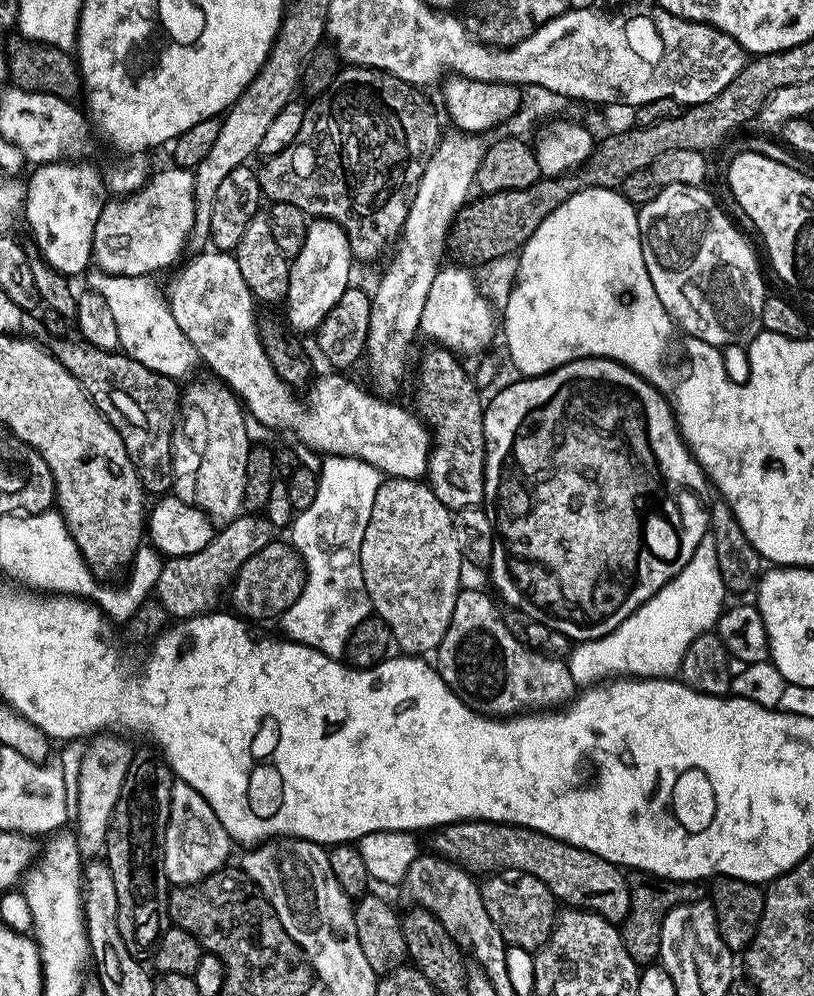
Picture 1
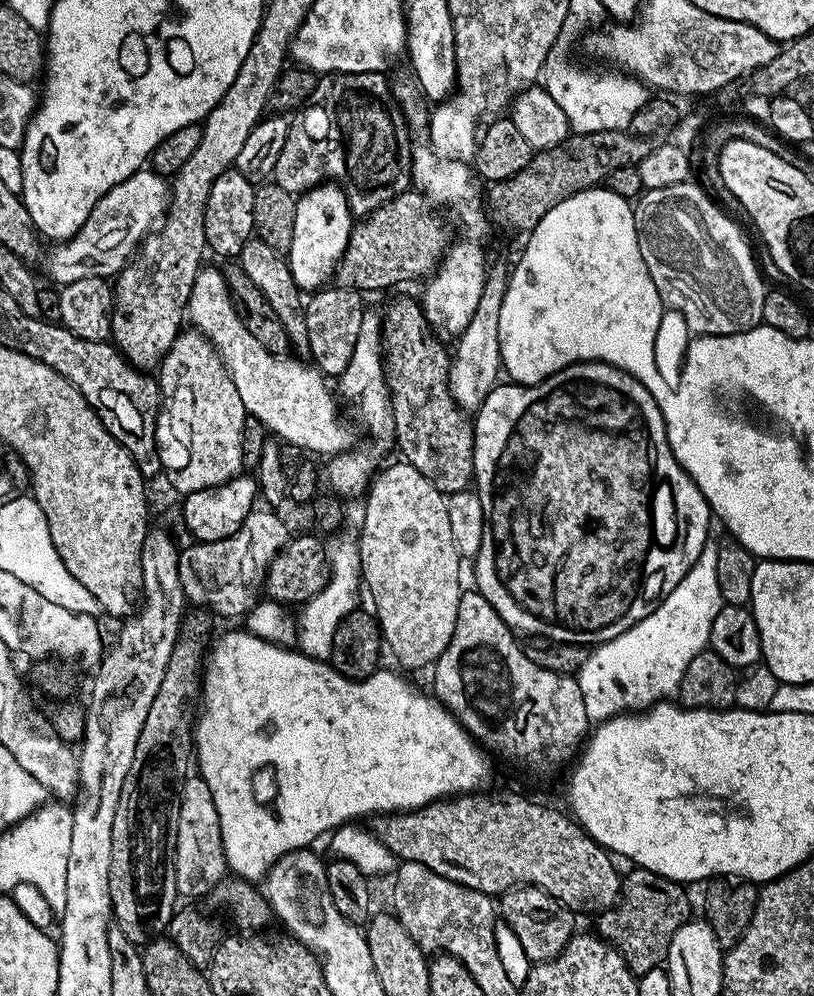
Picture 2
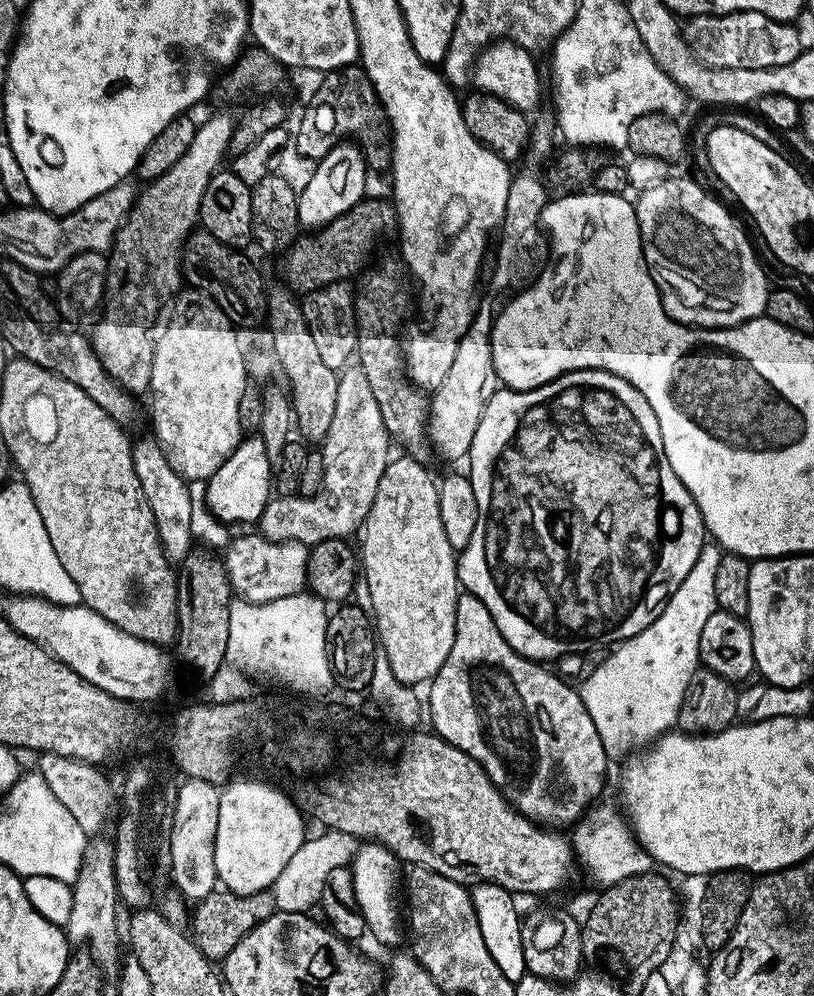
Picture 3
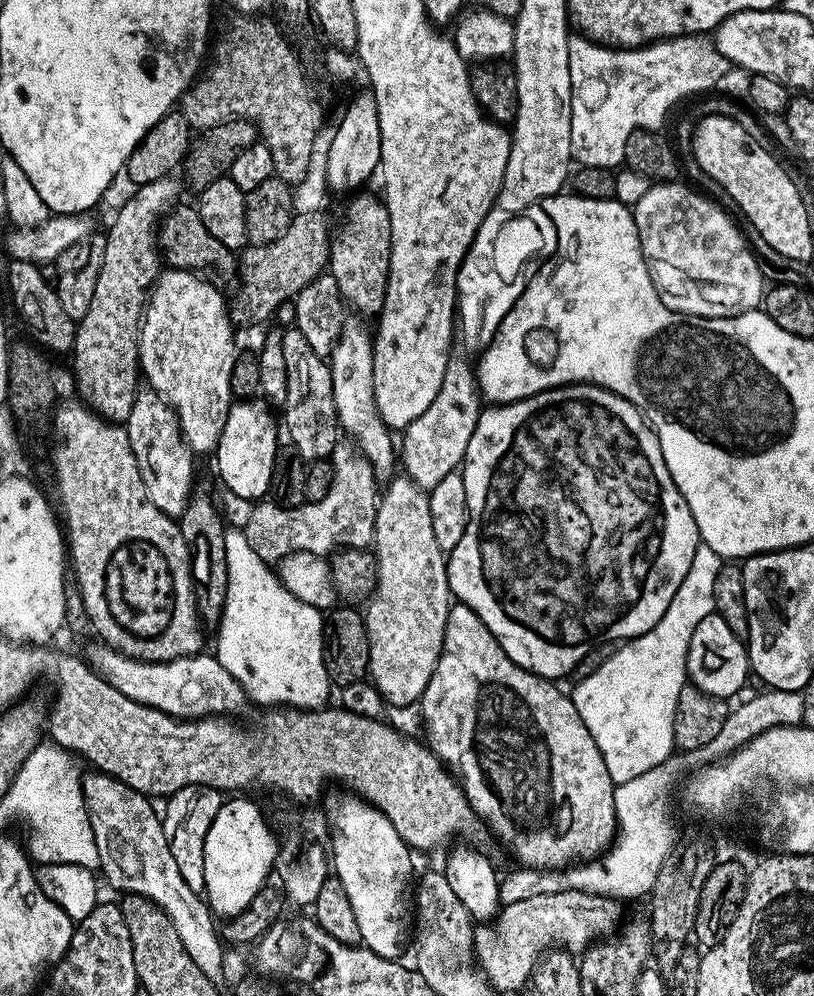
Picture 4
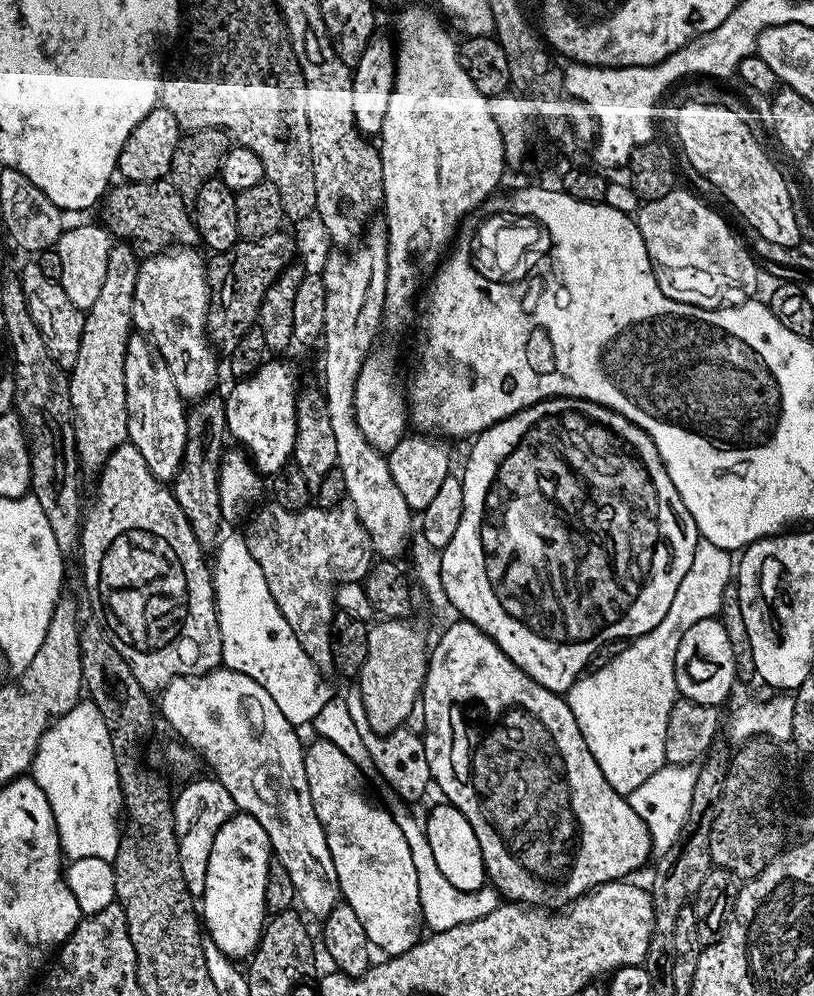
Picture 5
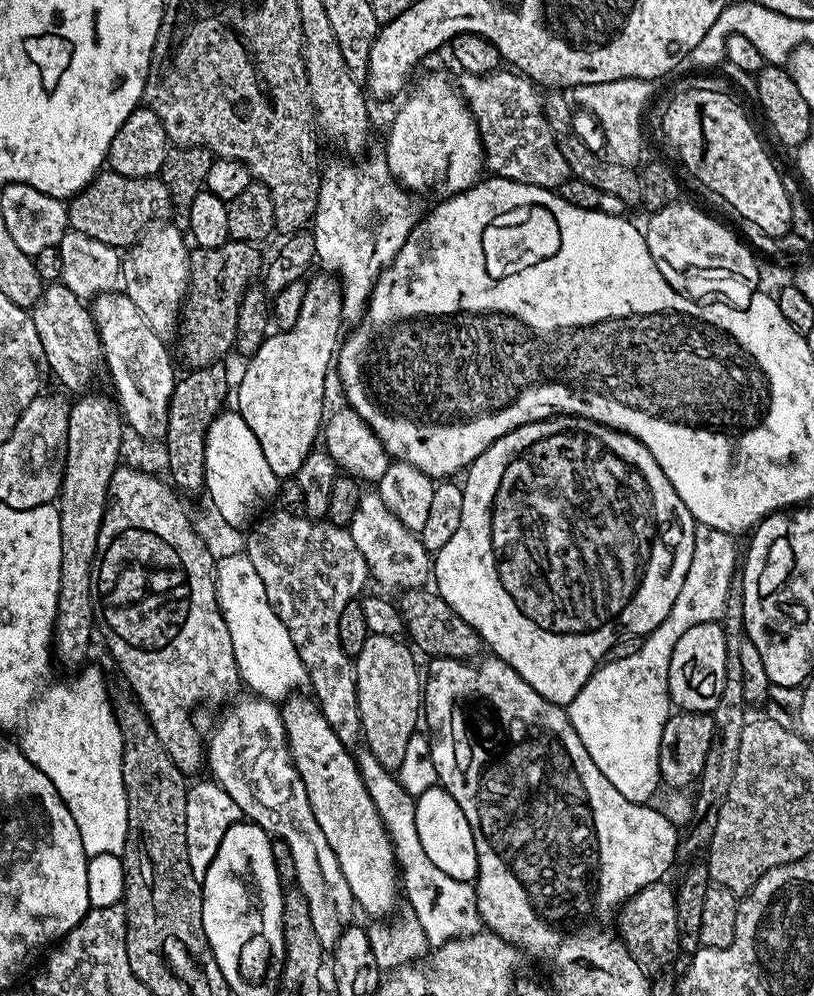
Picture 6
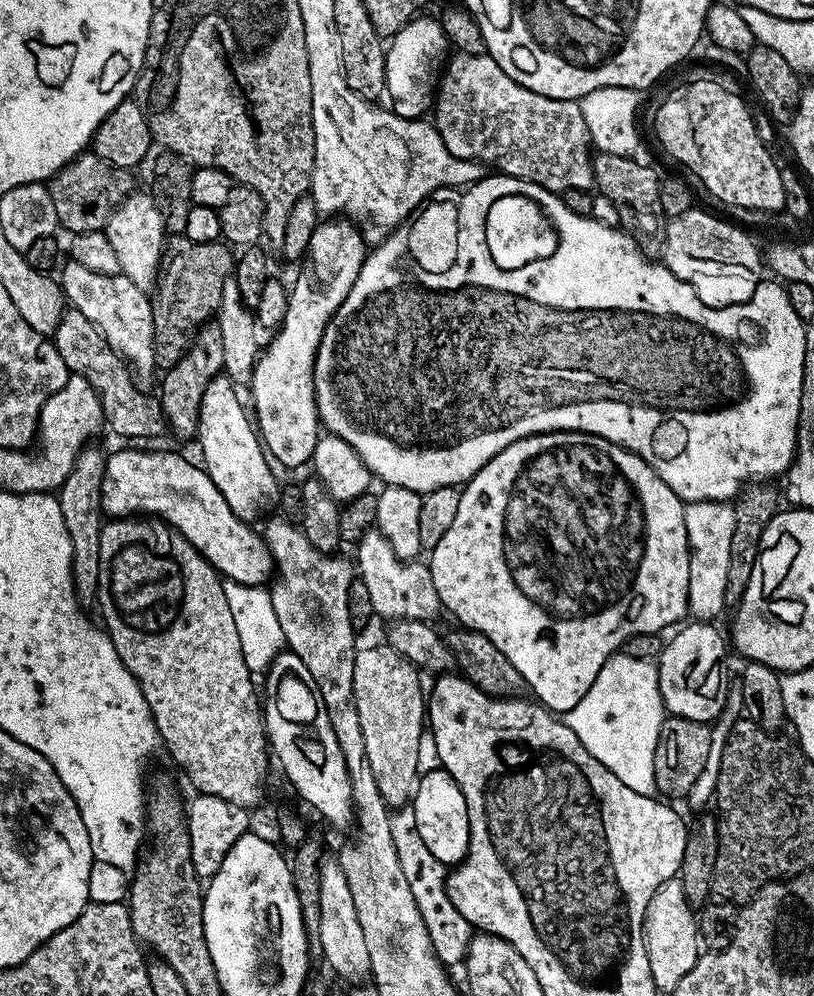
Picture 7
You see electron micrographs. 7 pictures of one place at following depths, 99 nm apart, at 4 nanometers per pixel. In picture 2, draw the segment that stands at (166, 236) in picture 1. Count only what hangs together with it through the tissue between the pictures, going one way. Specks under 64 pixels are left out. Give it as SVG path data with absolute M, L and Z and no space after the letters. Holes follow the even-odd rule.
M151 170L130 174L118 186L111 188L96 203L90 218L69 240L57 243L52 253L47 253L47 278L53 285L63 286L78 282L78 278L103 276L115 278L136 255L145 236L163 221L170 203L170 184L165 177Z

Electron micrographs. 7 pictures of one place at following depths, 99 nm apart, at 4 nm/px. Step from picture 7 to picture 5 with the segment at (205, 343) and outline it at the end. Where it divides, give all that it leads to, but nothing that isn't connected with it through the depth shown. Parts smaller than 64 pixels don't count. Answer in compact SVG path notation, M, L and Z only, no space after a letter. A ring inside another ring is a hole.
M209 394L204 399L195 401L187 409L186 450L182 454L180 469L176 471L175 478L170 481L174 498L178 506L182 506L182 514L186 514L186 522L190 522L190 530L194 530L194 538L198 538L201 546L212 546L217 543L221 535L220 524L222 525L224 520L218 482L220 463L226 451L224 440L226 441L228 423L224 413L225 397L216 395Z

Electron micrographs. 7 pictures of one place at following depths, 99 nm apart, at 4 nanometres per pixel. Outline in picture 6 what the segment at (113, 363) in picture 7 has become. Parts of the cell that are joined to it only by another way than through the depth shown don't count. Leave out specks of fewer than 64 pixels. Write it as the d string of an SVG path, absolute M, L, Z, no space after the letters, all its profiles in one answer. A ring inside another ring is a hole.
M49 283L42 299L31 309L32 321L44 351L42 360L64 388L84 388L92 380L92 371L102 364L100 333L96 330L89 305L74 295L64 283ZM48 363L48 364L47 364Z

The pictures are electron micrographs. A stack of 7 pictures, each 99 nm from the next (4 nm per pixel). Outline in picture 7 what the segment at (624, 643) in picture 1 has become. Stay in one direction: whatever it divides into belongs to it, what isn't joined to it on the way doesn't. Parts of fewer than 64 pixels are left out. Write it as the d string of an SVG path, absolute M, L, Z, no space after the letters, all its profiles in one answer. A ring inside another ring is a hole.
M698 500L684 505L688 535L688 590L695 594L713 594L722 599L726 589L726 574L730 567L730 540L734 533L735 510L728 502ZM609 658L602 670L598 670L598 678L594 678L594 686L586 690L582 702L578 702L574 710L563 713L562 719L578 734L578 742L582 742L610 774L622 778L630 790L643 796L656 792L654 750L666 709L660 693L660 673L653 661Z

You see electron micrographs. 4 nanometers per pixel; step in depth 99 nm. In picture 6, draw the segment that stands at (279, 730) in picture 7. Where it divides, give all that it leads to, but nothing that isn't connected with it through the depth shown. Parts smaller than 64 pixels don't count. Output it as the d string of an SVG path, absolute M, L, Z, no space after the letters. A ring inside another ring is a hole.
M289 695L280 708L292 764L306 786L314 818L322 826L338 866L342 866L346 886L350 886L359 911L361 908L366 915L376 916L372 918L387 917L397 907L396 892L398 896L398 865L392 840L366 790L355 755L334 734L315 699L300 695Z

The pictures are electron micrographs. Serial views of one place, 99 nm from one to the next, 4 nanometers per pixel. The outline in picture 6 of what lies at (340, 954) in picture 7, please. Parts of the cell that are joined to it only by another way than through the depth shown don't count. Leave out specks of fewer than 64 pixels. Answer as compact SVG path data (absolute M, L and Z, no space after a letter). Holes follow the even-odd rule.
M255 694L239 700L217 722L212 737L207 737L206 766L212 770L211 779L238 802L241 814L269 837L282 839L290 846L296 871L295 887L306 898L306 906L310 906L310 919L314 921L318 942L322 942L324 949L331 950L344 929L353 923L352 891L346 886L342 866L338 866L330 842L326 842L326 834L322 834L322 826L318 826L314 818L306 786L292 764L280 708Z

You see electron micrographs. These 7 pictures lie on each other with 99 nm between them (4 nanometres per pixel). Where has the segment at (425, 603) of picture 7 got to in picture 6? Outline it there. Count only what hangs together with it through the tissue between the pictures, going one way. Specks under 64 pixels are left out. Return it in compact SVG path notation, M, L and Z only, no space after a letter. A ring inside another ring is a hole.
M376 490L361 491L360 501L347 530L366 560L369 577L384 588L420 590L430 580L430 553L424 549L419 535L406 528L387 508Z

